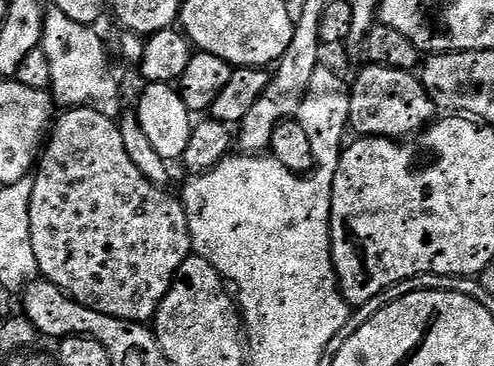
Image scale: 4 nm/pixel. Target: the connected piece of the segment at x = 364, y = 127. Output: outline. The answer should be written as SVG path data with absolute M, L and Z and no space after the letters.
M372 63L366 67L356 74L355 84L353 80L350 85L349 128L352 133L360 137L385 136L389 140L402 141L403 136L422 133L436 119L437 105L431 101L422 79L414 71L406 72Z

